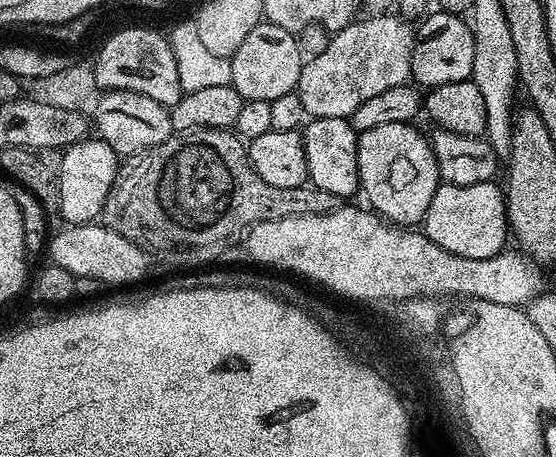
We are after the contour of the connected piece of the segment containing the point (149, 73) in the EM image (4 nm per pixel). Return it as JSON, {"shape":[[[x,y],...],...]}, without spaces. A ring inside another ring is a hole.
{"shape":[[[135,25],[132,29],[119,29],[99,49],[93,60],[95,82],[100,90],[124,89],[139,92],[141,95],[155,99],[157,103],[170,107],[183,98],[181,75],[177,75],[177,59],[173,47],[166,36],[155,29],[146,29]]]}

